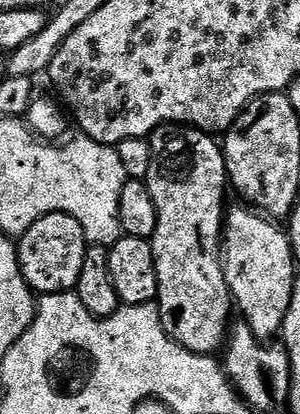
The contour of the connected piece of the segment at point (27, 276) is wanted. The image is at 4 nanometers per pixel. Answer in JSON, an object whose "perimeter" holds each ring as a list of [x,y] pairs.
{"perimeter":[[[48,213],[48,217],[40,217],[32,229],[22,234],[16,246],[24,281],[28,281],[30,288],[39,296],[77,288],[88,244],[84,229],[76,217],[68,213]]]}

